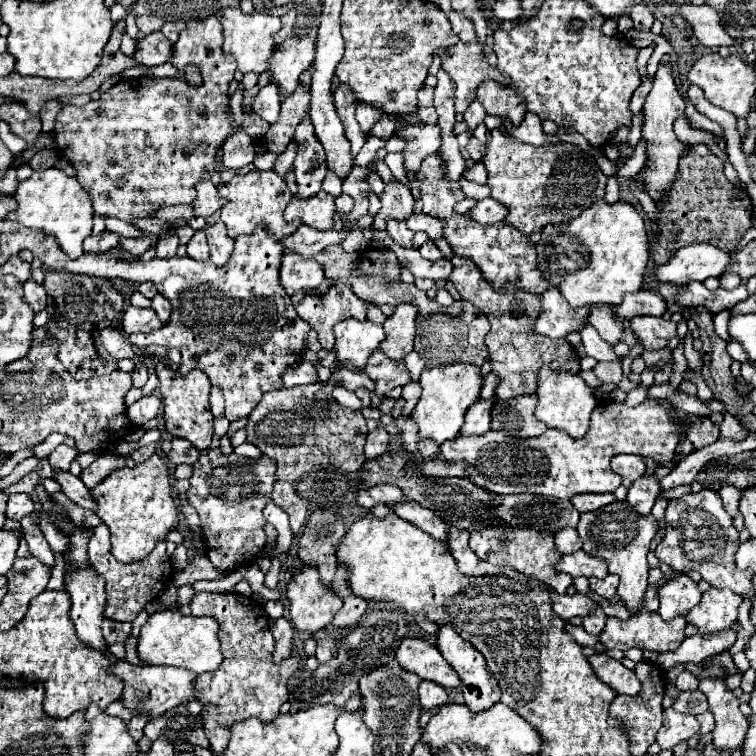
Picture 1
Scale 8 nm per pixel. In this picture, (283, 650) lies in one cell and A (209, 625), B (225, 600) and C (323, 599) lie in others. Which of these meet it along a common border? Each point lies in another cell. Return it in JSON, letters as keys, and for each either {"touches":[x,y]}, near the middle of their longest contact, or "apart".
{"A":"apart","B":{"touches":[274,647]},"C":{"touches":[291,624]}}

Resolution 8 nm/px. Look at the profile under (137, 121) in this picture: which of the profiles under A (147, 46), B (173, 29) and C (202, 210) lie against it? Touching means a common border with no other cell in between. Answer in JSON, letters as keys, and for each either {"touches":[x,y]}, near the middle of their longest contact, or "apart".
{"A":{"touches":[170,53]},"B":{"touches":[179,33]},"C":{"touches":[195,189]}}

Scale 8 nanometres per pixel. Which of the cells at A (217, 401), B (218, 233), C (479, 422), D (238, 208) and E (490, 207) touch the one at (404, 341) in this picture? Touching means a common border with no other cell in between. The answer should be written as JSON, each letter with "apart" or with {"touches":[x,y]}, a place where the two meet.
{"A":"apart","B":"apart","C":"apart","D":"apart","E":"apart"}

